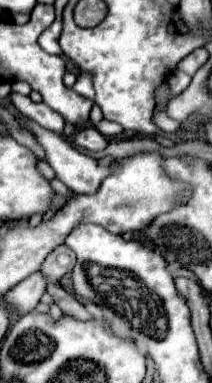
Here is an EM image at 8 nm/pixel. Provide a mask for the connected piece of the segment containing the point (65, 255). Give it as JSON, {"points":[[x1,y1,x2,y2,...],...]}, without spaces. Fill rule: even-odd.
{"points":[[58,246,50,252,50,256,44,260,40,272,48,276,50,282,60,280,64,274,68,274,76,264,76,256,68,246]]}

